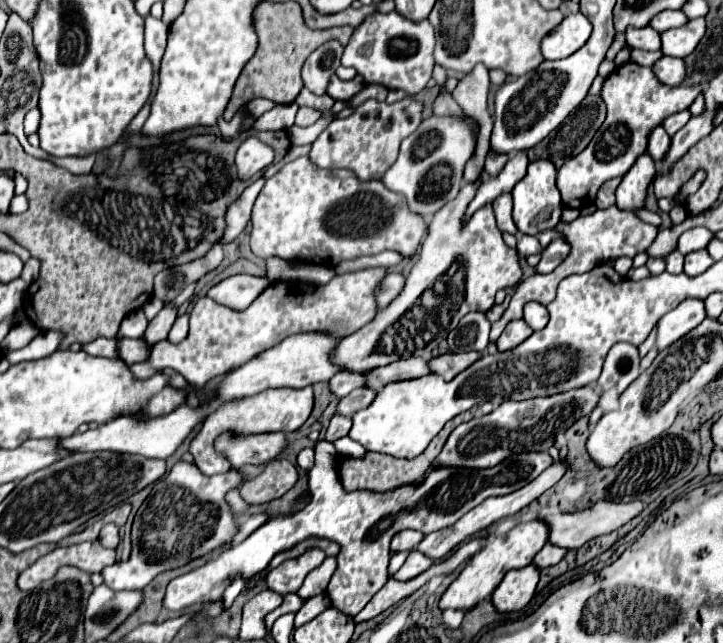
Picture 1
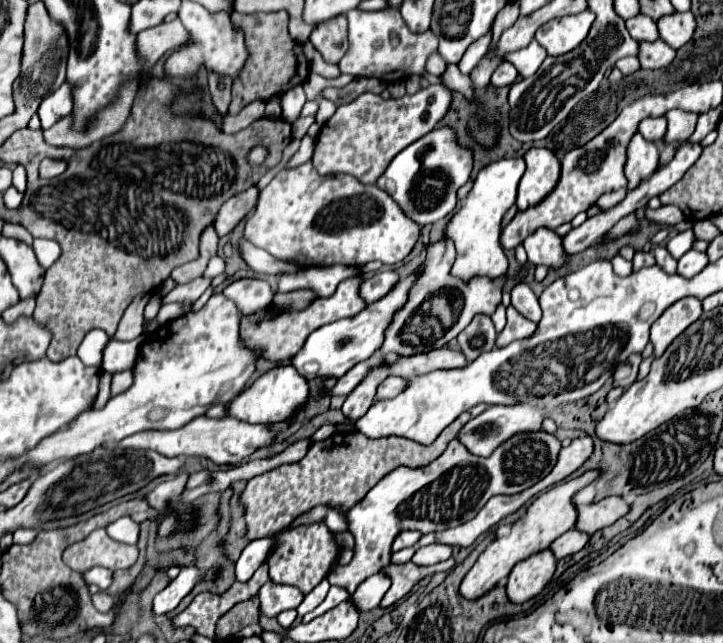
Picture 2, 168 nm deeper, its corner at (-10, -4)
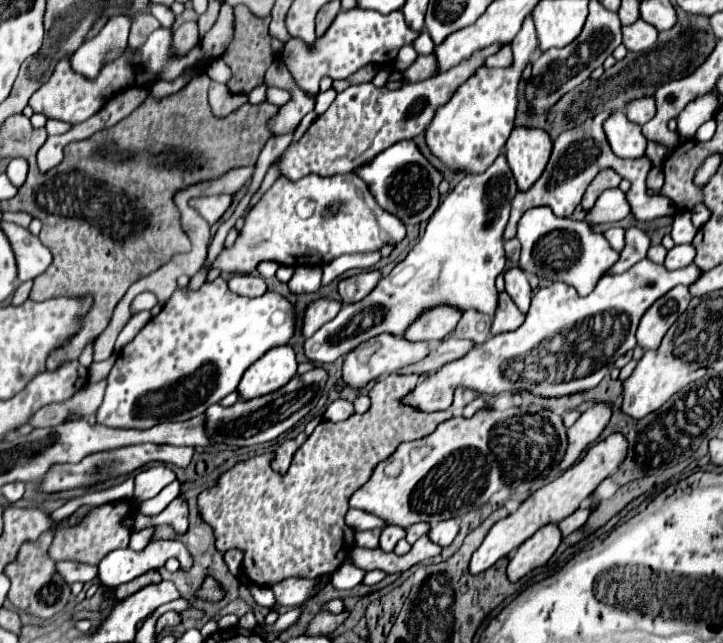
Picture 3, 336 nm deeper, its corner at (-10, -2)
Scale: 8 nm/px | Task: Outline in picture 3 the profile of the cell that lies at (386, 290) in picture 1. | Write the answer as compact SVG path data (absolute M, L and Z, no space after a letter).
M371 270L371 272L361 272L357 276L339 280L337 292L339 292L343 304L359 302L363 296L367 296L367 292L371 292L371 288L375 288L379 278L381 278L381 272L379 270Z

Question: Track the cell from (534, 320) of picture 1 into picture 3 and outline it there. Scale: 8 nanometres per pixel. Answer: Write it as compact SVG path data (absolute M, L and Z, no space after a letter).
M515 266L515 268L505 270L503 274L505 274L505 290L509 292L509 296L517 304L517 308L525 314L529 308L529 302L531 302L531 288L529 288L525 272Z

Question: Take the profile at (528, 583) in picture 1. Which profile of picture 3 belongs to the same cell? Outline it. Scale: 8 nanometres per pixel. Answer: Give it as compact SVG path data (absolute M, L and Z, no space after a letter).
M545 524L543 528L539 528L525 544L521 544L513 552L507 566L509 580L517 582L533 568L543 566L553 556L559 542L561 542L561 530L557 524Z

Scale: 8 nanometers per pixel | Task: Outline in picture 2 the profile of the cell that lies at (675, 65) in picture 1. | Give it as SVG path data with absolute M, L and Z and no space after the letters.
M663 40L653 44L641 44L639 60L641 60L641 68L647 70L669 68L671 62L675 60L675 50L671 50L671 46L667 46Z

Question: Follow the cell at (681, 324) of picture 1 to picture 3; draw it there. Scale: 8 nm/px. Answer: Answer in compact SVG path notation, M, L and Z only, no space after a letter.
M675 286L667 294L663 294L659 300L655 300L647 308L647 312L641 316L641 322L635 334L637 346L641 346L643 350L659 348L663 334L687 310L689 300L691 300L691 294L687 292L687 286Z

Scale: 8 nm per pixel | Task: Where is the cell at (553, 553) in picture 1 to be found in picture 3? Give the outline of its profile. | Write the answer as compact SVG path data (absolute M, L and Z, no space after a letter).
M581 506L581 508L577 508L573 514L569 514L567 518L563 518L563 520L559 522L559 528L561 528L563 536L567 536L567 534L571 534L571 532L579 530L579 528L587 522L589 512L591 512L591 508L589 508L589 506Z

